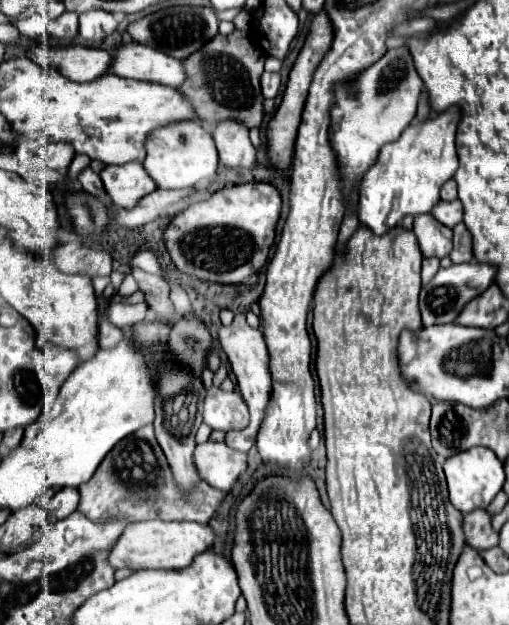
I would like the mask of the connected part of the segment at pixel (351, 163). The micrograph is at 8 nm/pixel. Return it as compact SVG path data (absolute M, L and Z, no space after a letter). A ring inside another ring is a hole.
M406 46L388 50L384 58L364 70L350 86L336 88L338 102L332 108L330 142L338 154L338 166L344 176L344 198L350 194L356 180L360 180L364 172L376 162L380 146L384 146L386 142L394 142L412 122L412 118L416 116L420 90L422 80ZM350 90L358 92L358 96L352 98Z

